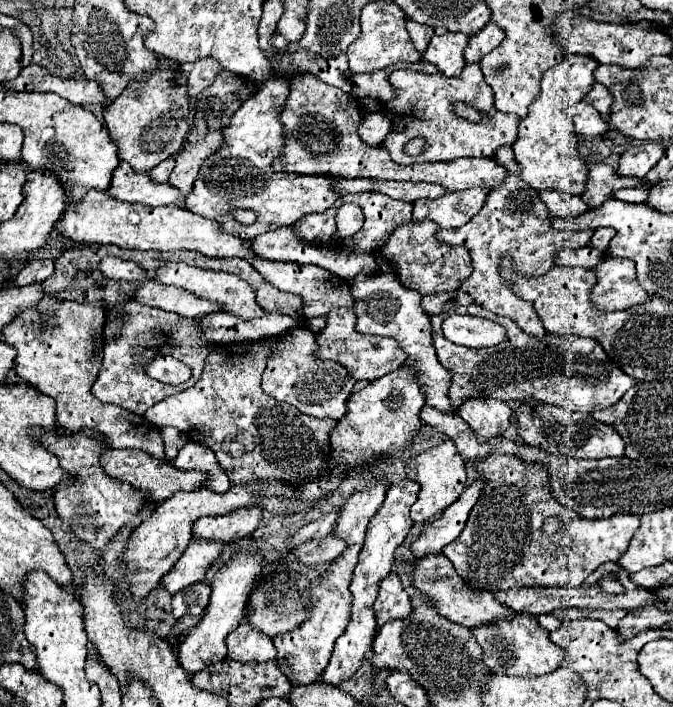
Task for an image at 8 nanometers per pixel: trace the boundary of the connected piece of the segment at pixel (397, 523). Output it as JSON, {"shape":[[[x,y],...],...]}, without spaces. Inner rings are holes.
{"shape":[[[404,481],[404,483],[390,487],[384,503],[380,505],[376,515],[372,517],[372,521],[368,525],[366,541],[364,541],[364,547],[360,551],[360,559],[358,559],[358,565],[354,569],[352,583],[350,583],[350,591],[352,591],[352,597],[354,597],[352,599],[352,617],[350,617],[346,631],[334,643],[334,653],[330,657],[328,667],[322,673],[322,683],[338,685],[342,679],[350,679],[360,669],[362,659],[372,653],[372,639],[374,639],[374,633],[376,633],[376,621],[374,621],[372,605],[376,601],[380,581],[386,577],[386,573],[390,573],[390,567],[392,567],[392,561],[394,561],[394,549],[404,541],[404,537],[408,535],[408,531],[412,527],[412,521],[410,521],[408,515],[410,515],[412,503],[418,497],[418,491],[420,491],[420,485],[414,483],[414,481]]]}

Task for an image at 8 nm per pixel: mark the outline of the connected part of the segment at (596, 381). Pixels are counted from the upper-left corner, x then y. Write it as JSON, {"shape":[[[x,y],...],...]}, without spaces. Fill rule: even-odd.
{"shape":[[[480,305],[458,307],[454,313],[468,313],[476,317],[488,317],[506,327],[506,337],[502,343],[490,349],[462,349],[454,345],[442,335],[442,323],[448,313],[440,313],[432,317],[434,329],[434,347],[438,353],[438,361],[452,373],[452,385],[448,397],[452,401],[454,411],[470,397],[492,397],[500,401],[526,401],[536,399],[544,403],[552,403],[564,407],[566,411],[582,411],[592,413],[596,409],[608,409],[618,403],[622,395],[634,387],[638,381],[622,369],[618,369],[604,353],[604,349],[590,339],[580,337],[554,337],[544,335],[542,339],[530,337],[522,333],[514,321],[508,317],[498,317]]]}

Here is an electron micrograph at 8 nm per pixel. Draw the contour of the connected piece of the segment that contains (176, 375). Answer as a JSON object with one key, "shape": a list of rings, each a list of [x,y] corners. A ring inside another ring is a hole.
{"shape":[[[172,355],[154,357],[154,361],[146,363],[144,371],[152,379],[168,383],[168,385],[180,385],[180,383],[184,383],[184,381],[190,379],[190,367],[184,365],[182,361],[174,359]]]}

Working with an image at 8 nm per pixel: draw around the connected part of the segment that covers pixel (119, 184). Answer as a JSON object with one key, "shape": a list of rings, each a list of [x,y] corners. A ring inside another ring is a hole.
{"shape":[[[120,161],[112,175],[112,183],[108,187],[110,197],[118,197],[118,201],[128,201],[128,203],[138,203],[138,205],[148,205],[148,207],[160,207],[160,205],[184,205],[184,197],[168,183],[154,183],[150,181],[150,173],[134,173],[130,163]]]}

